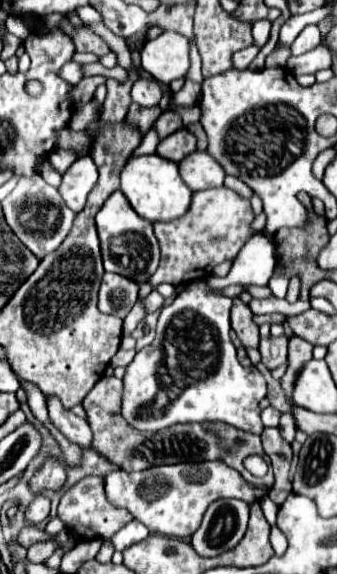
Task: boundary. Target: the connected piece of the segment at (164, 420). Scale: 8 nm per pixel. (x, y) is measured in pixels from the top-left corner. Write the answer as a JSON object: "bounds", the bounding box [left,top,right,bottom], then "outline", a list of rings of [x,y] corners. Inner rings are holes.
{"bounds":[121,281,267,435],"outline":[[[195,281],[177,295],[177,299],[171,305],[165,305],[157,323],[157,335],[155,341],[141,349],[125,373],[125,389],[123,389],[123,405],[121,413],[129,421],[131,427],[139,431],[159,431],[175,423],[215,423],[223,421],[237,429],[261,435],[263,423],[261,423],[261,409],[259,401],[267,395],[267,383],[265,377],[259,373],[257,367],[243,367],[237,361],[235,345],[229,339],[229,311],[231,301],[221,295],[213,295],[211,289],[205,285],[205,281]],[[159,379],[163,385],[163,397],[161,397],[161,415],[159,415]]]}

